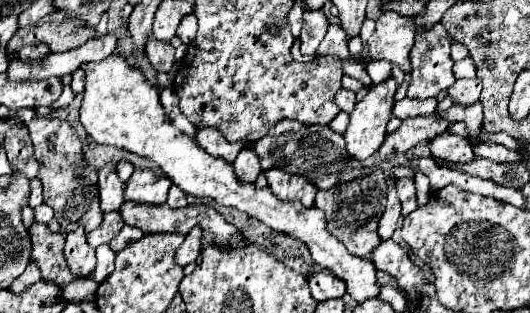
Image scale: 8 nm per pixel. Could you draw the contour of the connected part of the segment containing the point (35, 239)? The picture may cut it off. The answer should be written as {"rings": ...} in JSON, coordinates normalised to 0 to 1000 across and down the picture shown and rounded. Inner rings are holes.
{"rings":[[[64,712],[57,725],[60,757],[60,827],[72,834],[79,891],[106,898],[109,911],[125,911],[140,891],[132,859],[125,853],[121,802],[121,751],[98,744],[87,719]]]}

